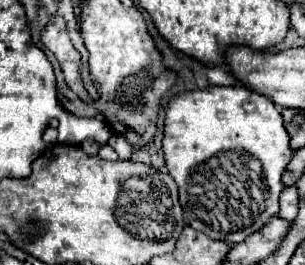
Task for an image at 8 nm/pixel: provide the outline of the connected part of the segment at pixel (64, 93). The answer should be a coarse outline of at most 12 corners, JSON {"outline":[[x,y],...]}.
{"outline":[[54,54],[48,60],[56,72],[58,102],[78,118],[94,118],[98,110],[66,86]]}

